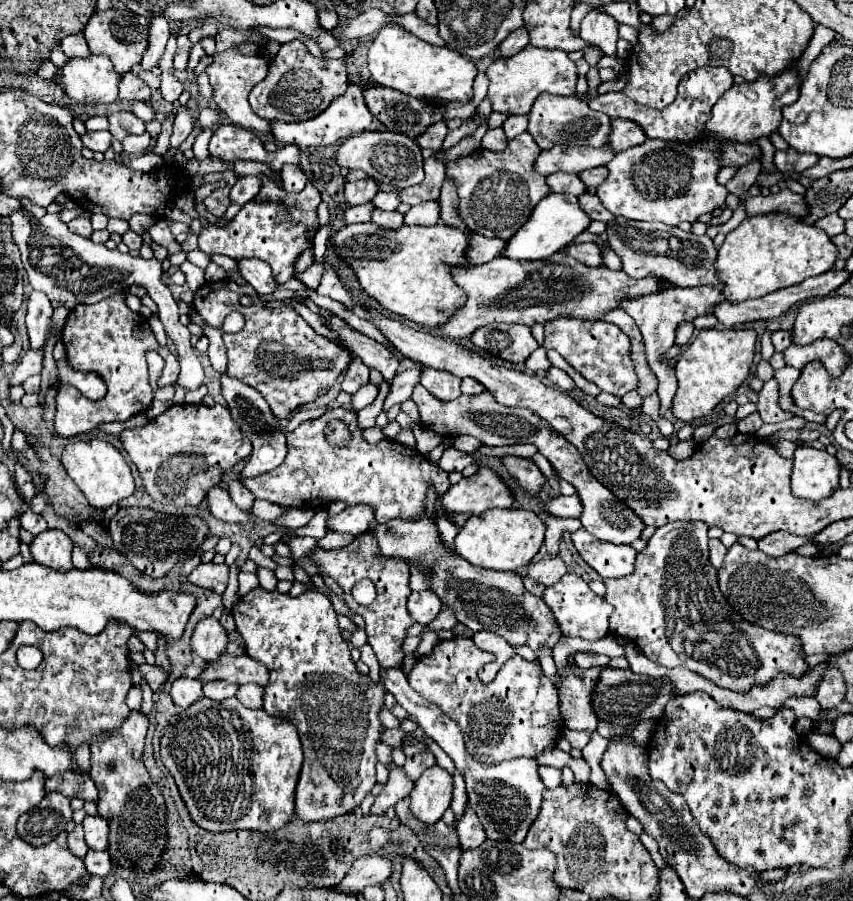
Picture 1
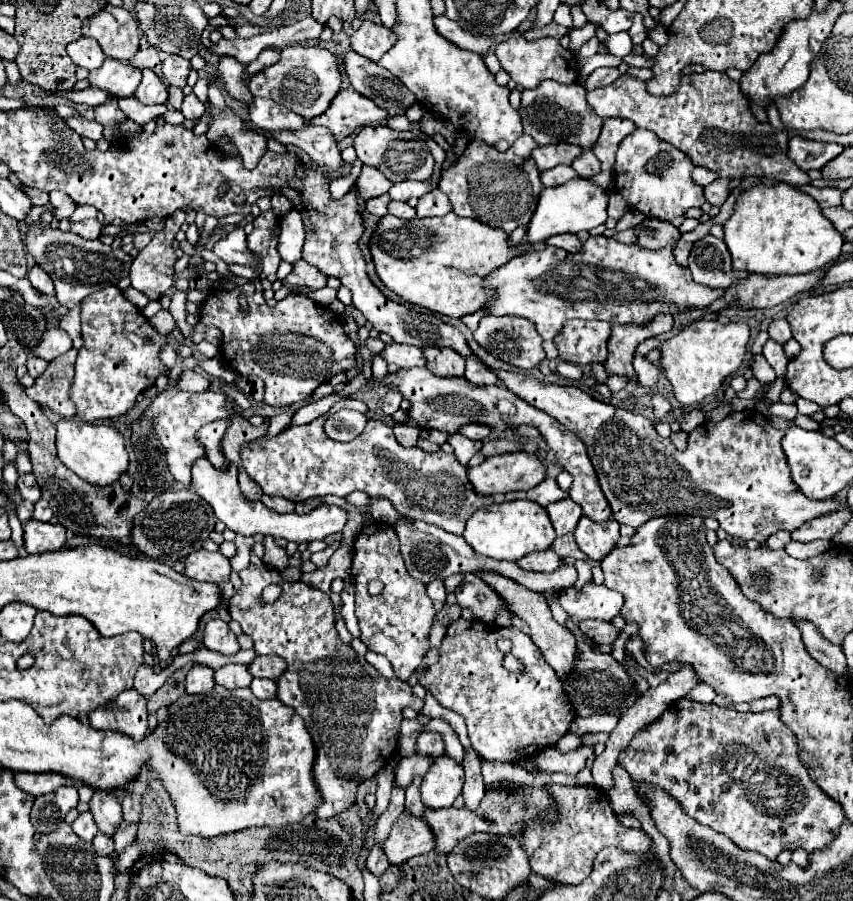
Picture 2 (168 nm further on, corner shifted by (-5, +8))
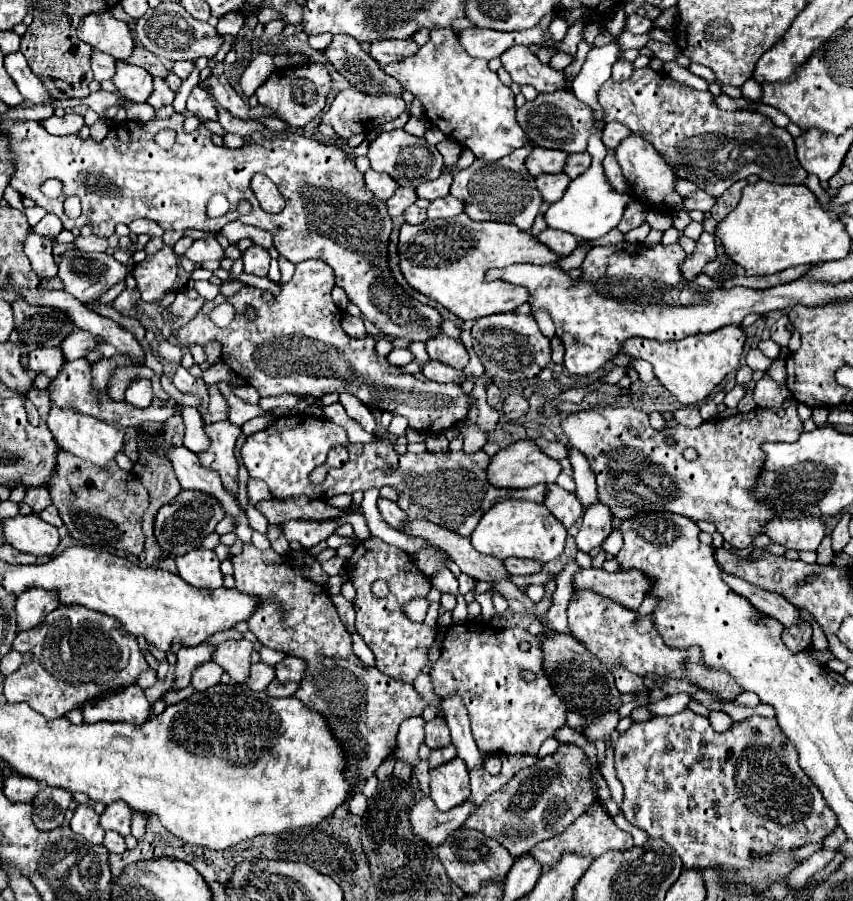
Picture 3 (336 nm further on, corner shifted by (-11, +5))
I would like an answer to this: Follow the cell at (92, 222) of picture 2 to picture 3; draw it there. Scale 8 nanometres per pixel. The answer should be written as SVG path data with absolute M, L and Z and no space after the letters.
M76 237L76 247L84 253L104 253L108 249L108 241L104 237Z

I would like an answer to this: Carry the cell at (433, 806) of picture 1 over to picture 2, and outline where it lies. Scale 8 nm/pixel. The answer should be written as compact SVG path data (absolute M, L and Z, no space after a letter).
M440 756L432 762L422 778L422 802L430 808L450 808L464 786L464 770L450 756Z

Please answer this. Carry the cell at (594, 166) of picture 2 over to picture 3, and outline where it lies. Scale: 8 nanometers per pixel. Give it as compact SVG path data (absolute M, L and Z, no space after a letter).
M584 151L584 153L574 153L568 157L568 161L564 163L564 173L570 177L570 179L576 179L578 175L582 175L588 167L590 167L590 161L592 157Z

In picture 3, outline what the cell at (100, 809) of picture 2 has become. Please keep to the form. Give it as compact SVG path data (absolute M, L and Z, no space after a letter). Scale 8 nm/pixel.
M110 803L106 811L100 815L100 825L106 831L116 831L122 837L130 835L130 817L132 809L126 803Z

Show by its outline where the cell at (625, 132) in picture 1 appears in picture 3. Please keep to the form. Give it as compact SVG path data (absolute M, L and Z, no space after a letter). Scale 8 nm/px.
M606 123L604 127L604 133L602 133L602 141L606 145L606 149L616 149L616 145L626 139L632 131L626 127L626 125L620 125L620 123Z

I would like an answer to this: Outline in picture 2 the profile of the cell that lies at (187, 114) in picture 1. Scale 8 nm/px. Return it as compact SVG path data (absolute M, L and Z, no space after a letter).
M188 94L182 102L182 114L186 120L200 120L200 116L206 112L204 110L204 104L194 96L194 94Z

